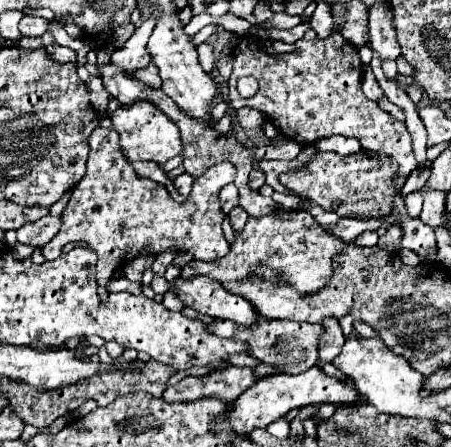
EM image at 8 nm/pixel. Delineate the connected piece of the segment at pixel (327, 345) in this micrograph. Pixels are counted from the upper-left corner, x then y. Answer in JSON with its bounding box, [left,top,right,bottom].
[318,319,346,367]

